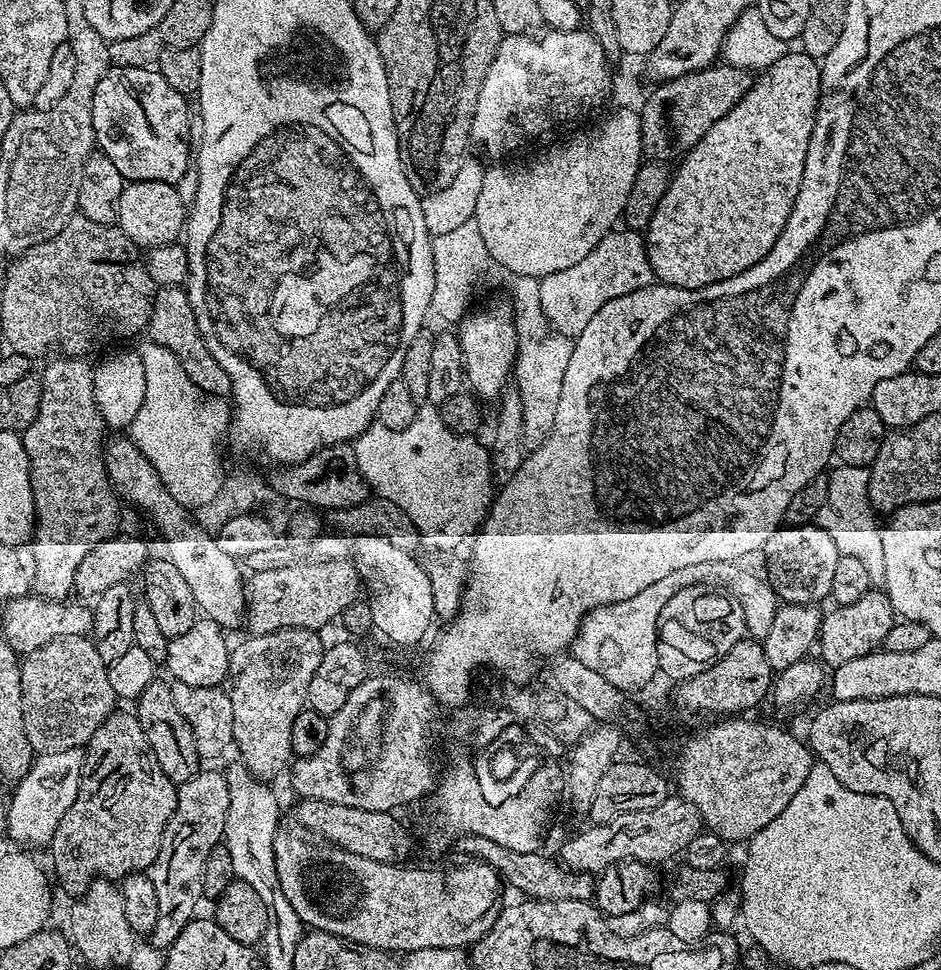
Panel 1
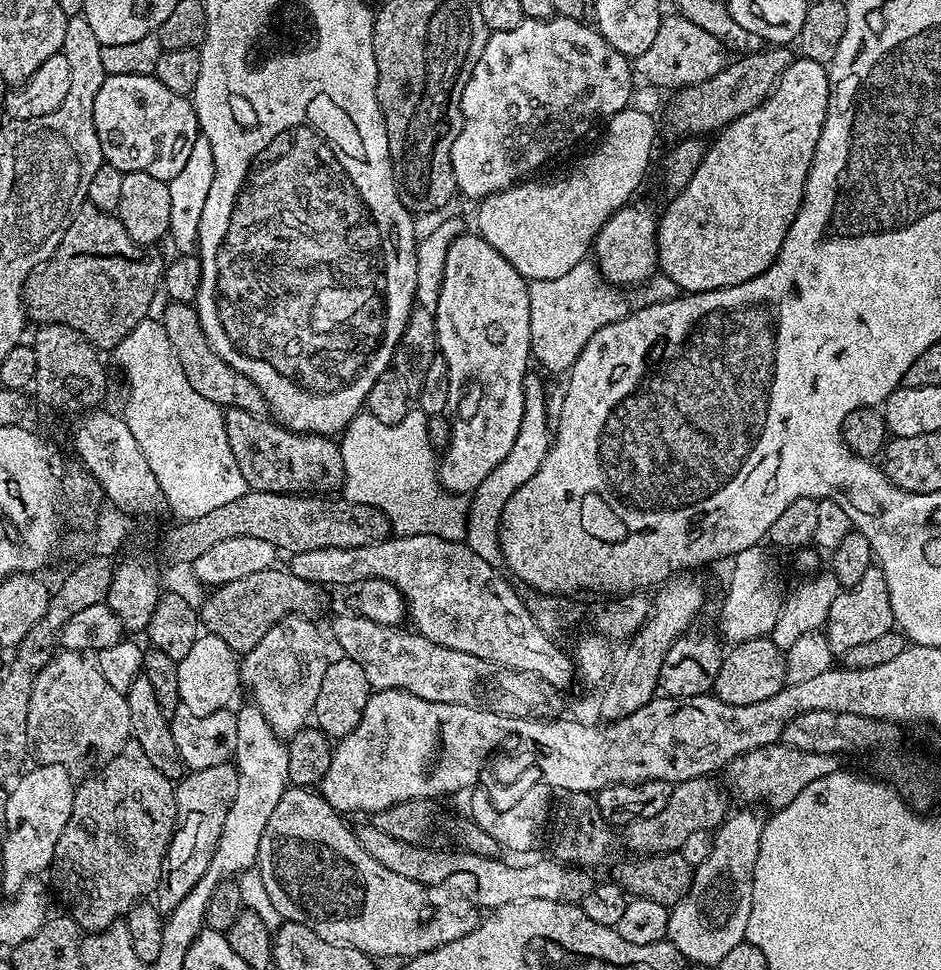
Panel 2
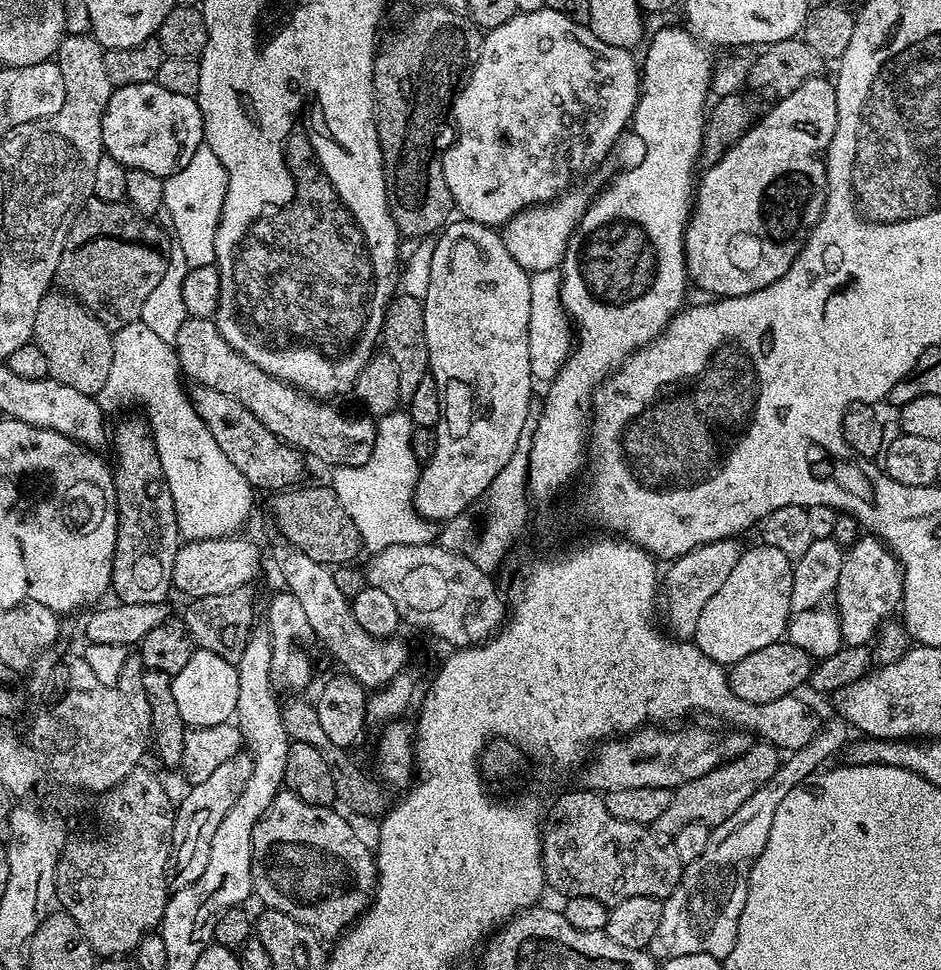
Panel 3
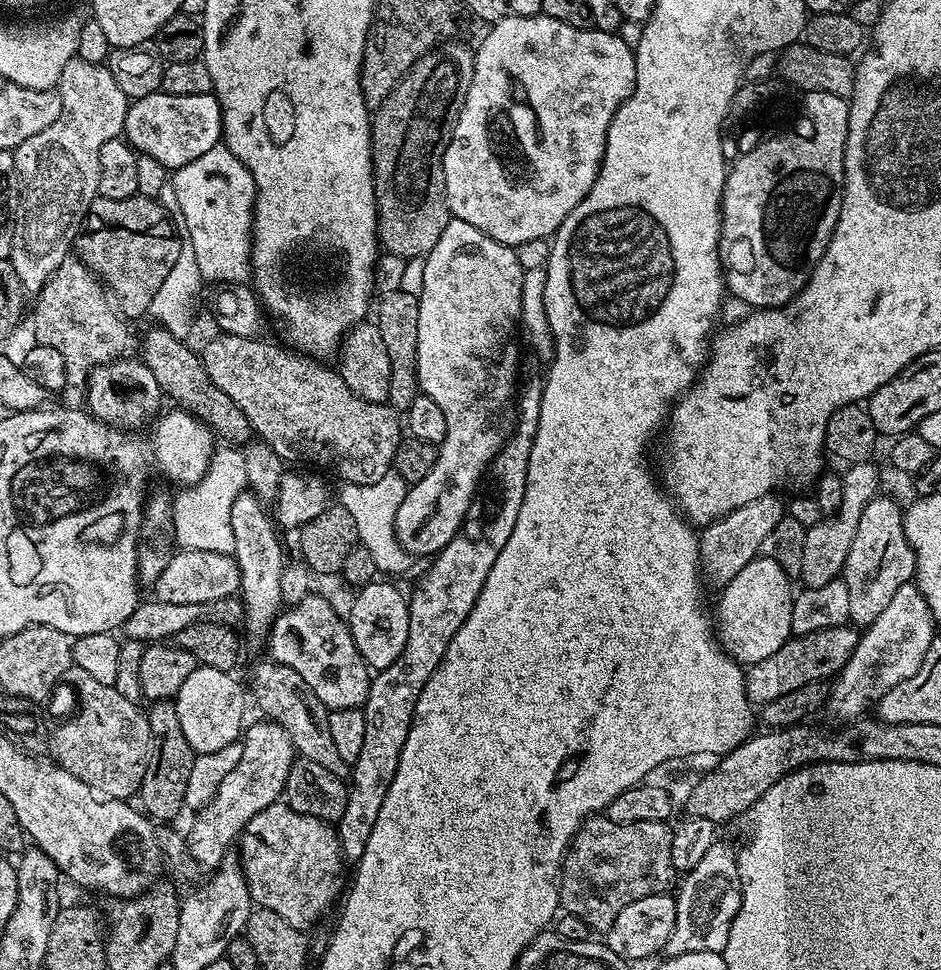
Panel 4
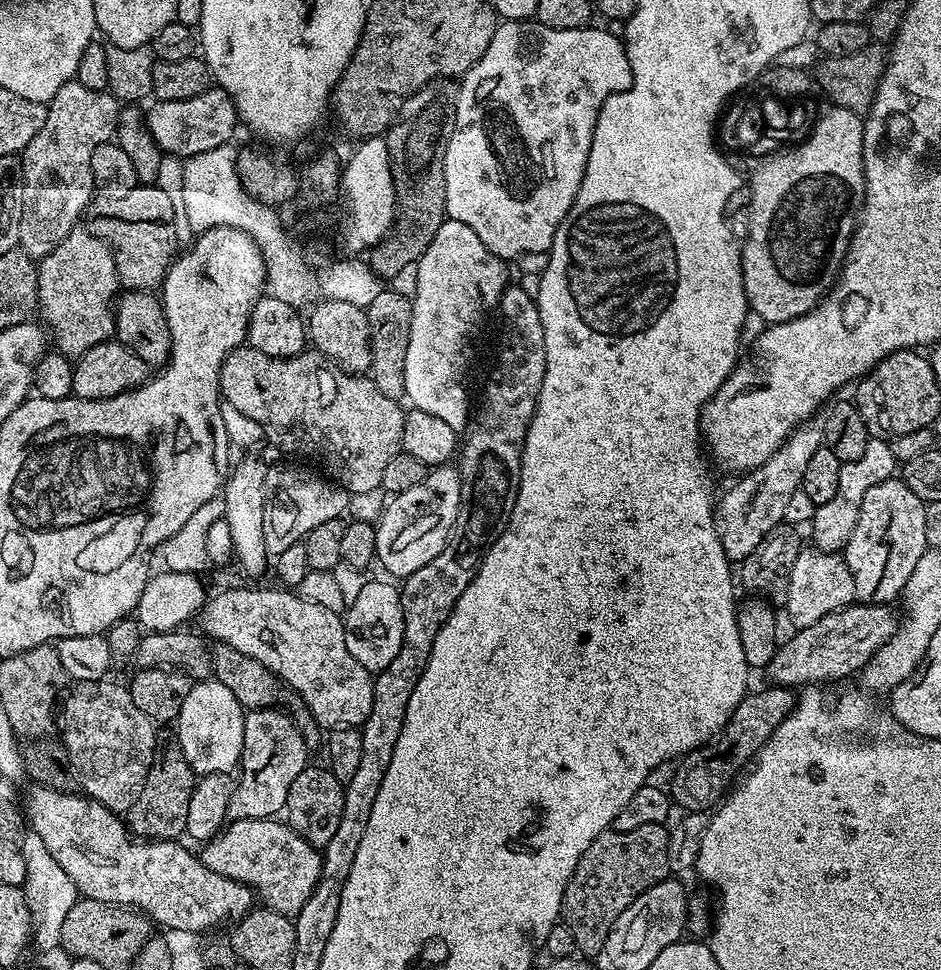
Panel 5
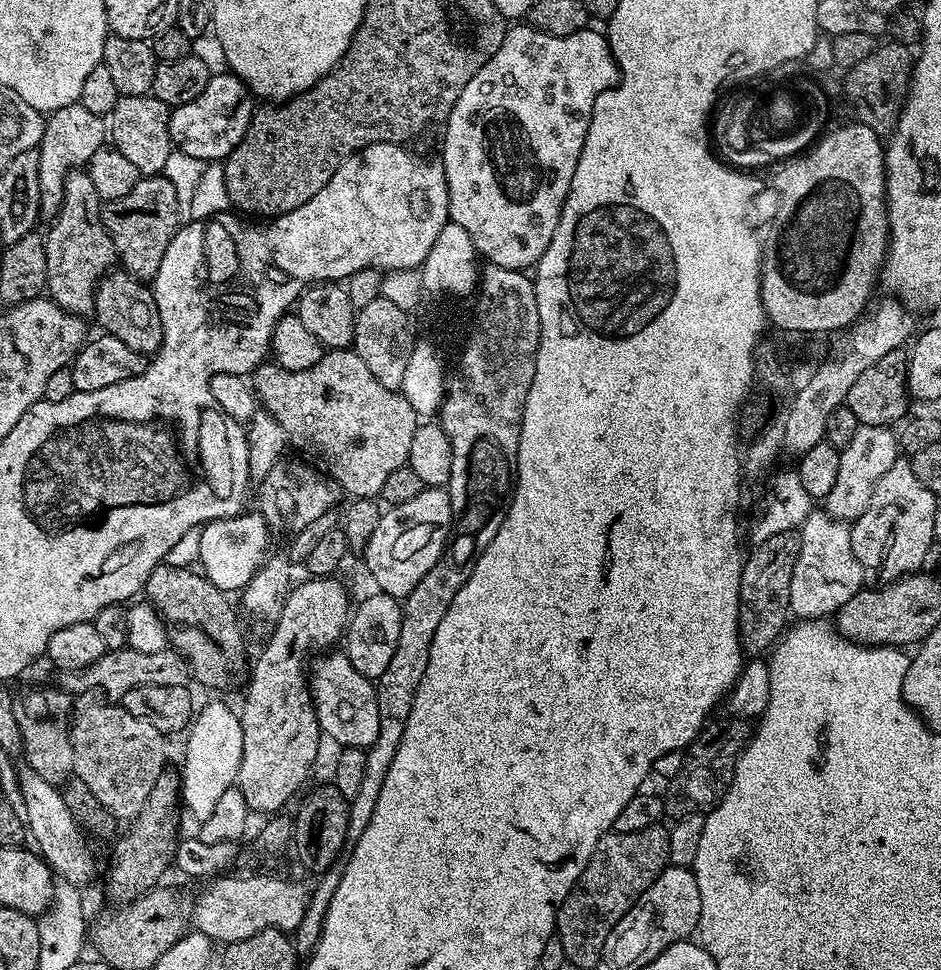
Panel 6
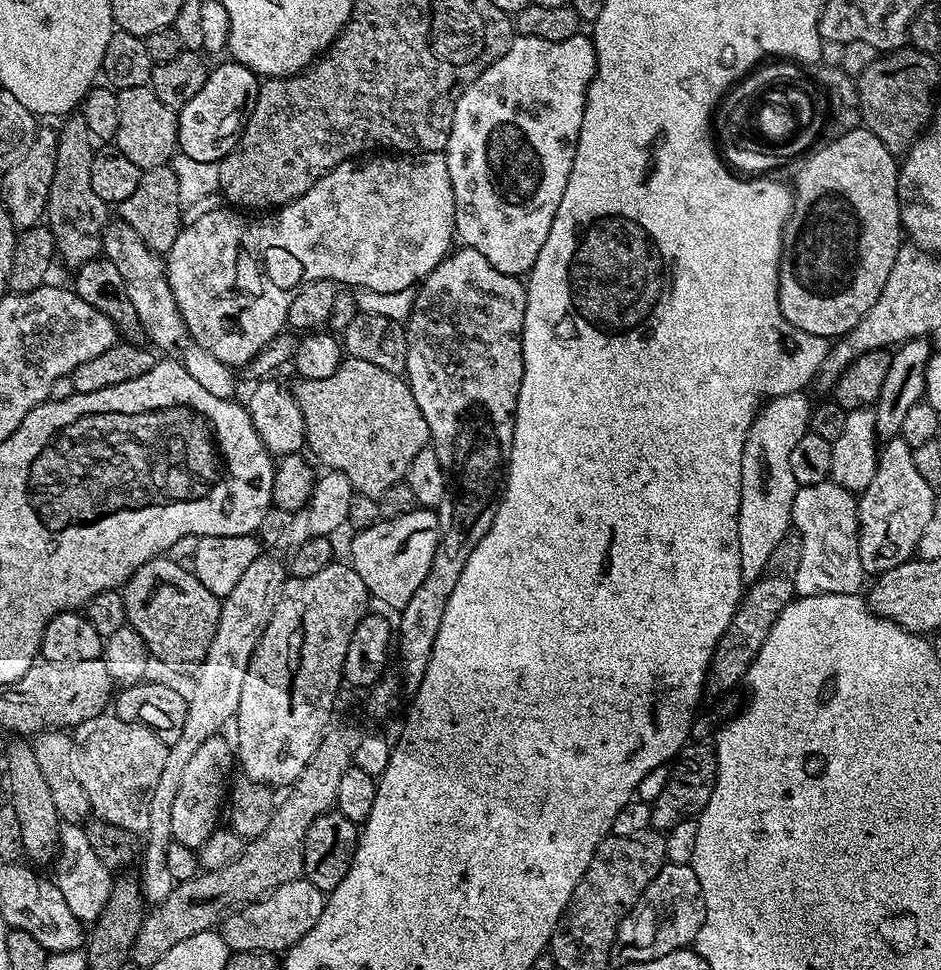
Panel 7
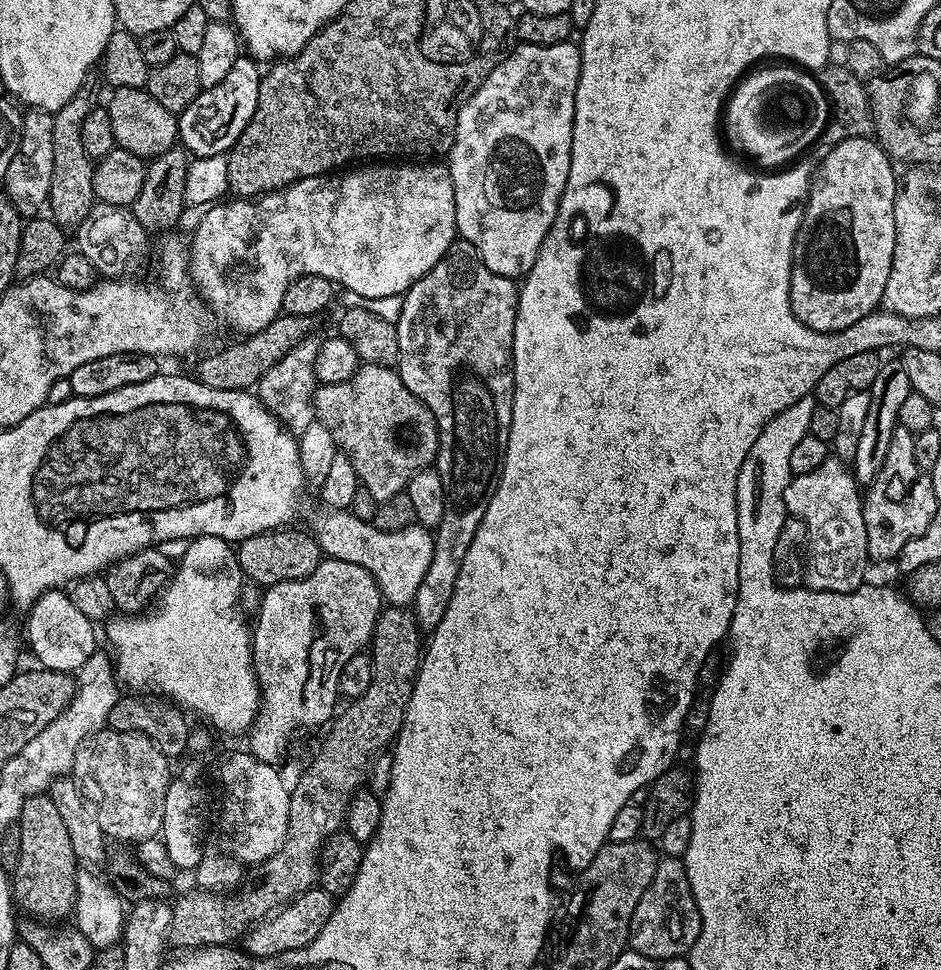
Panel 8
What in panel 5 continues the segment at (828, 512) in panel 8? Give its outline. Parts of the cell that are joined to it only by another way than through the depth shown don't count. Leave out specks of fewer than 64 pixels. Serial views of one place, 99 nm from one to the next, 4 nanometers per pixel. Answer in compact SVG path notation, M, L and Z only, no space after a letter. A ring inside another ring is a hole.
M808 546L800 551L790 570L786 597L786 609L788 608L788 616L792 619L793 629L814 626L818 618L826 618L826 614L845 608L855 600L854 578L846 566L843 555L823 552L815 546Z

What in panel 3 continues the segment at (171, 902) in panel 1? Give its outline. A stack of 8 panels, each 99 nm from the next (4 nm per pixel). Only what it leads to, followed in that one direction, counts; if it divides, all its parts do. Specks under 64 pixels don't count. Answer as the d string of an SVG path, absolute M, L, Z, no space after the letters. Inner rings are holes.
M242 750L234 758L222 762L206 782L191 785L184 796L184 801L179 801L176 809L176 835L174 837L174 855L170 861L170 884L173 889L185 888L198 878L202 878L202 870L206 870L206 862L210 858L210 842L214 842L214 834L218 831L218 826L222 823L222 818L230 814L230 808L238 802L238 796L242 790L246 790L246 782L250 782L250 770L252 769L252 757L247 751Z

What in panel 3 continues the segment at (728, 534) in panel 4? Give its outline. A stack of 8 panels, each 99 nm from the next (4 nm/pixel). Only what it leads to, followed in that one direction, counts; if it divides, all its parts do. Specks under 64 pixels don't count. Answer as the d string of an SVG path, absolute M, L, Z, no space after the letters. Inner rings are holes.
M739 539L719 540L698 546L667 565L668 573L662 576L662 620L668 623L667 631L676 638L692 638L698 618L706 602L724 585L730 570L737 565L742 551Z

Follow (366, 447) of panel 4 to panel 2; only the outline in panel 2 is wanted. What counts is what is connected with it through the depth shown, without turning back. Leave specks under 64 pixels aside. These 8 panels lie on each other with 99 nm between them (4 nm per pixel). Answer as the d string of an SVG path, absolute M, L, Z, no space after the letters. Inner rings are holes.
M169 302L165 306L162 323L166 330L166 338L170 338L170 346L174 346L174 354L178 354L178 362L182 362L182 370L186 373L186 382L202 394L202 398L210 398L210 402L220 405L227 410L237 408L246 410L255 416L261 415L265 411L266 405L258 386L246 378L234 366L230 366L212 349L206 334L202 330L202 322L198 318L195 307L192 304L177 304Z

